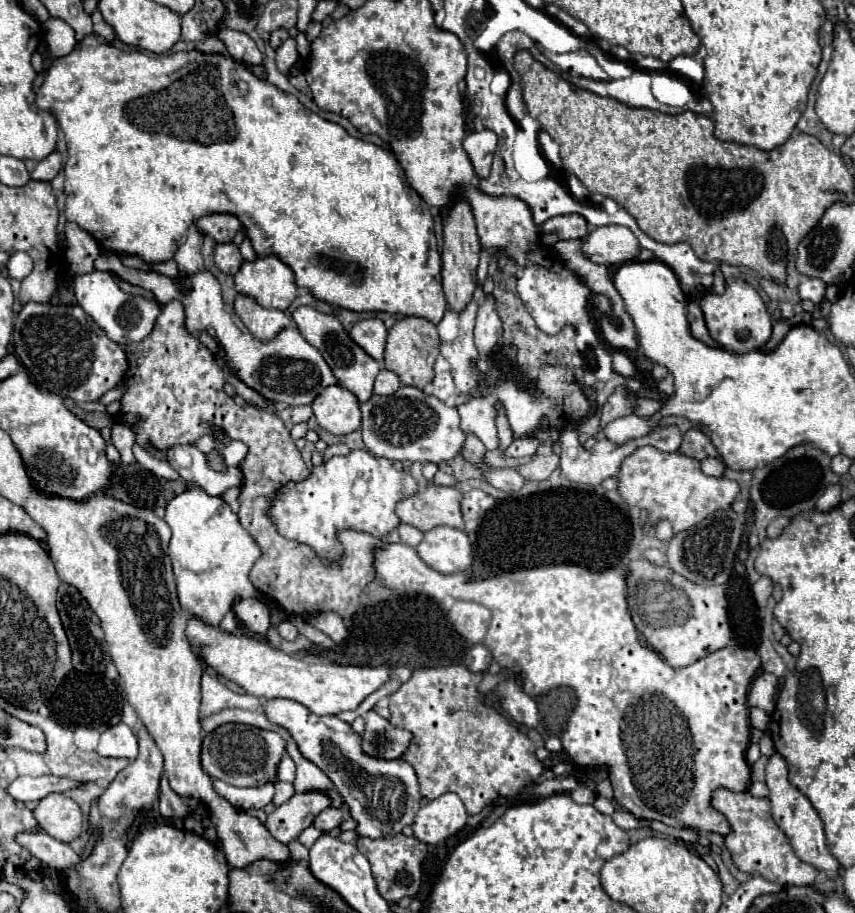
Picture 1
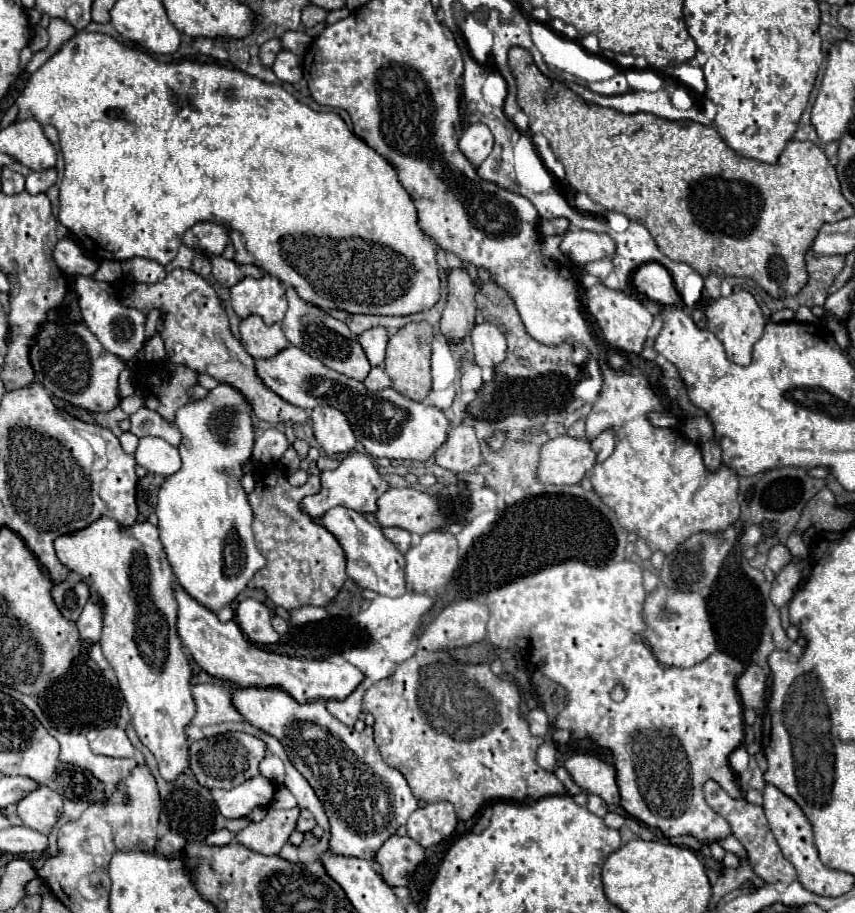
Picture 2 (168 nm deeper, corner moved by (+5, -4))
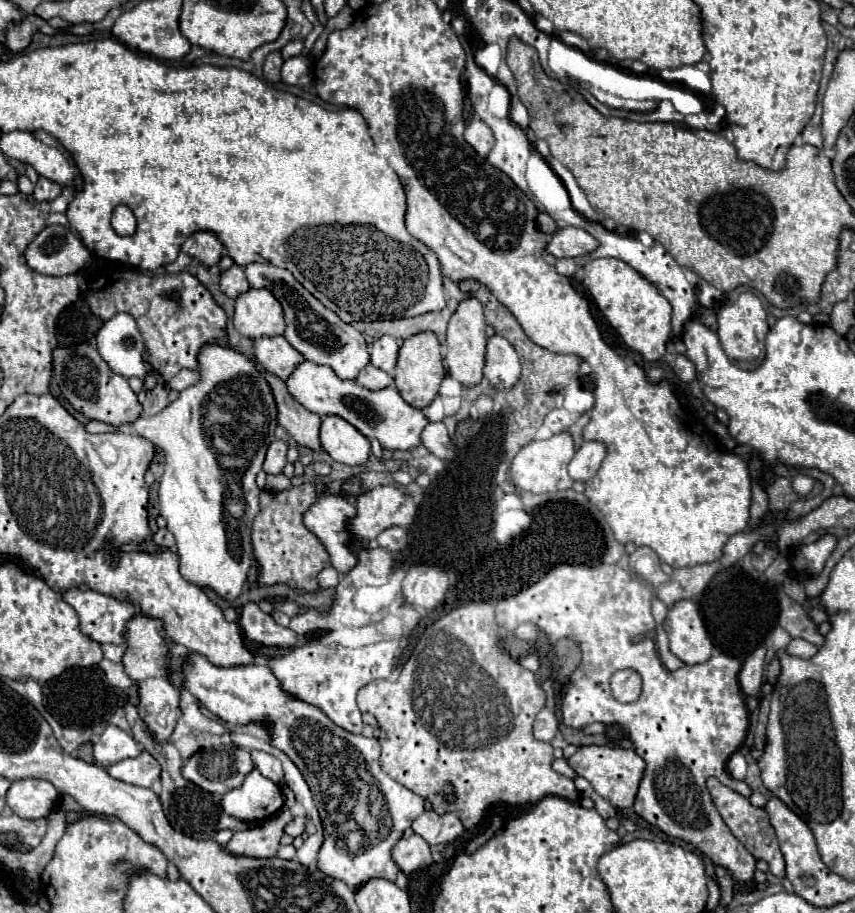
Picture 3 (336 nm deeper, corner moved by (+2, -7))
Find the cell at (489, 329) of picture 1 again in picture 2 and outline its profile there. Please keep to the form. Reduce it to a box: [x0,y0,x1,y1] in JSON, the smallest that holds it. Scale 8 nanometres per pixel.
[471,323,507,367]

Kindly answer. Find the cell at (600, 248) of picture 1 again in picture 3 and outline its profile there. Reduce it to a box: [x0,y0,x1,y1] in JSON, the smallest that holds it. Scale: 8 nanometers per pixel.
[548,226,598,258]

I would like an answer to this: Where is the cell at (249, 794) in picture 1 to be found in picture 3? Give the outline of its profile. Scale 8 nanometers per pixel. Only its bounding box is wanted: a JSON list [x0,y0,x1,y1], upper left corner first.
[220,768,284,822]

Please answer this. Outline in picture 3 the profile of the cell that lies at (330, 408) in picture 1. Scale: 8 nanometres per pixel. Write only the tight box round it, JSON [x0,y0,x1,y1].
[320,416,370,466]

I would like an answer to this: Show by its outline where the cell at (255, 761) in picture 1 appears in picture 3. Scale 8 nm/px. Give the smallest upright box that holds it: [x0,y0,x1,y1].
[182,746,252,794]

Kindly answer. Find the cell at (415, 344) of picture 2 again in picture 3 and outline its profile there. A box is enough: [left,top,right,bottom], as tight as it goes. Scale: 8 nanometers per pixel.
[396,332,446,408]

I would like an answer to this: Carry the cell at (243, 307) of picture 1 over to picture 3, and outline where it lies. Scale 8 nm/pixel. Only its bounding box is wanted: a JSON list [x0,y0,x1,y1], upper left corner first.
[254,336,304,380]

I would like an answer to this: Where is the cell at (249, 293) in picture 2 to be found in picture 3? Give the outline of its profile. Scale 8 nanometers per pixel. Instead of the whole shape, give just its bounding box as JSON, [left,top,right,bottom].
[234,290,284,338]

